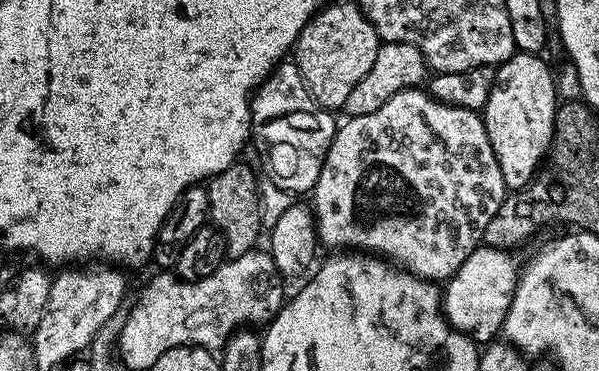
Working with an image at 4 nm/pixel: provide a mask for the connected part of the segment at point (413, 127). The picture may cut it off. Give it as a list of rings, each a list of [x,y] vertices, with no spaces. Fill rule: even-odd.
[[[423,88],[403,89],[398,91],[378,111],[370,111],[370,115],[358,115],[348,117],[337,128],[334,139],[328,148],[326,159],[322,163],[322,171],[318,175],[318,183],[310,194],[310,208],[315,214],[316,231],[319,244],[328,251],[363,251],[373,255],[383,255],[393,266],[399,267],[414,274],[415,277],[423,277],[425,281],[437,283],[447,282],[448,278],[455,275],[458,267],[470,259],[470,255],[479,249],[486,227],[490,227],[490,219],[498,215],[498,207],[502,207],[509,187],[502,179],[502,167],[498,167],[498,155],[494,155],[494,147],[490,143],[490,135],[484,126],[484,118],[477,110],[452,107],[434,99]]]

